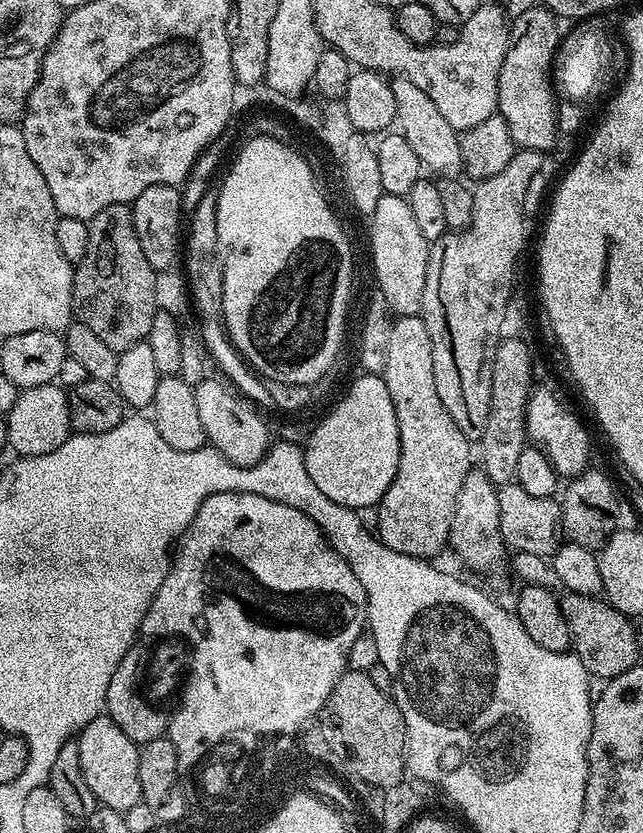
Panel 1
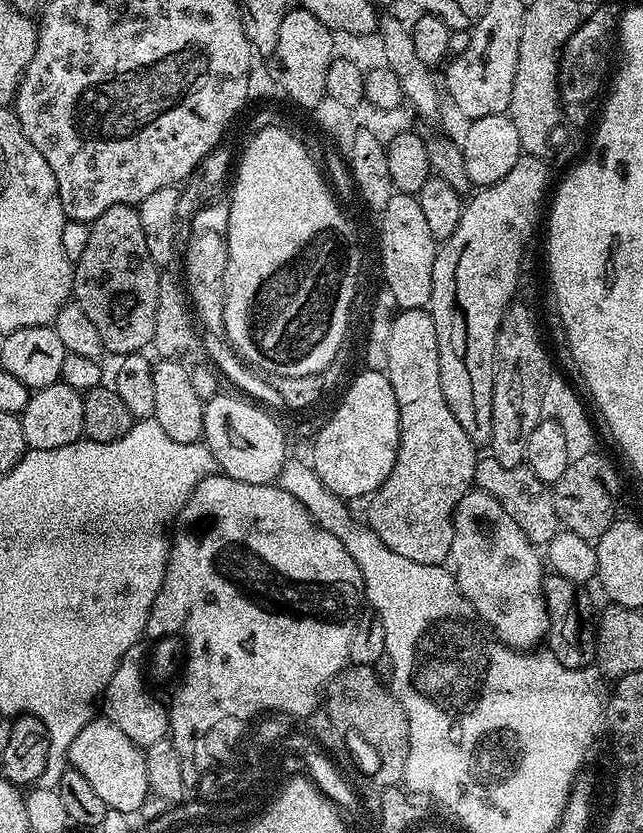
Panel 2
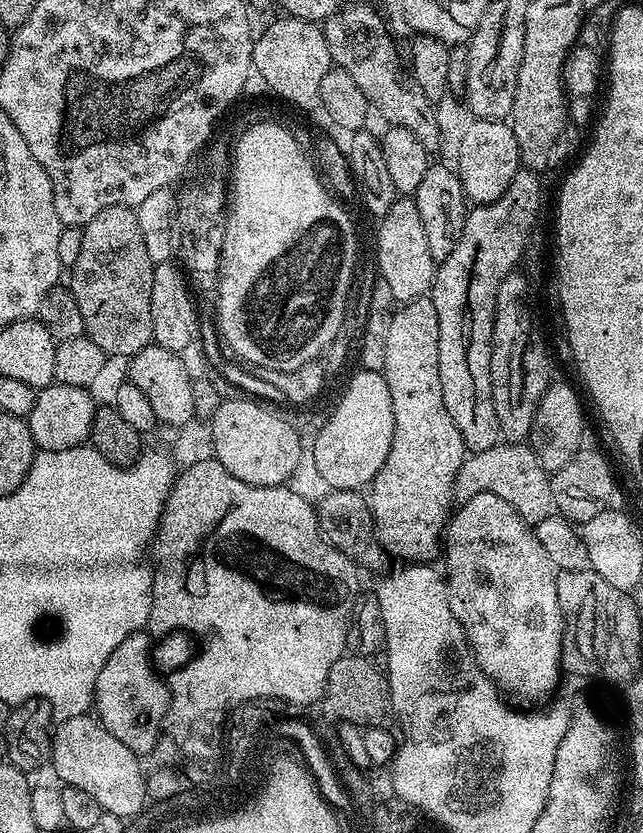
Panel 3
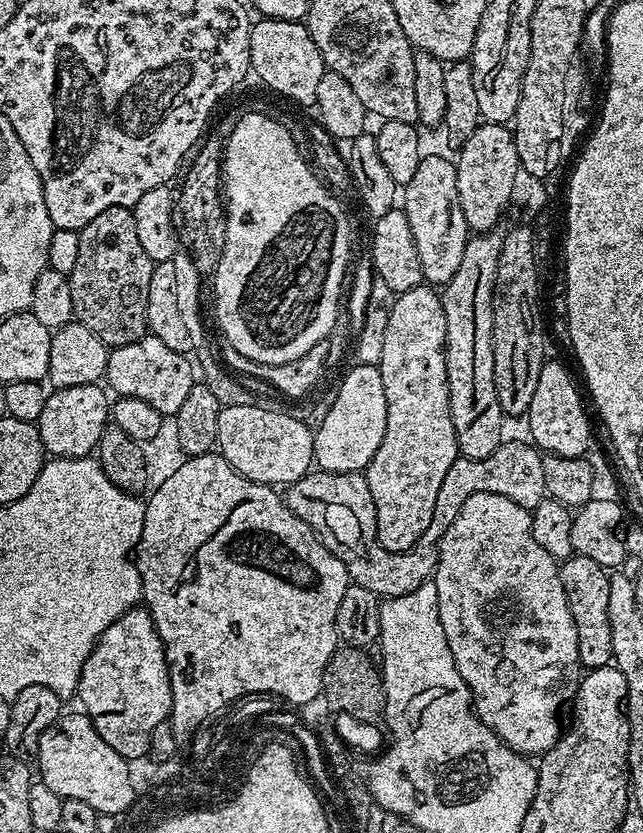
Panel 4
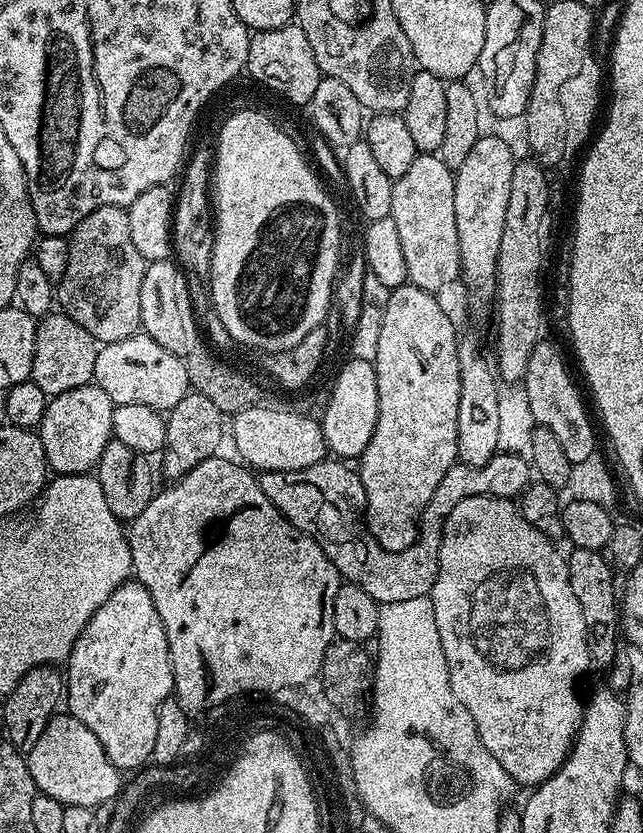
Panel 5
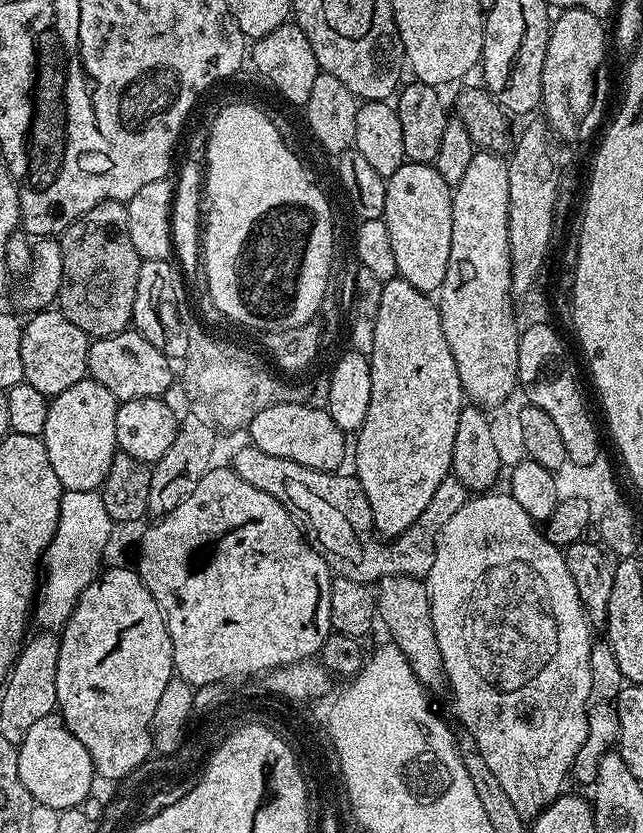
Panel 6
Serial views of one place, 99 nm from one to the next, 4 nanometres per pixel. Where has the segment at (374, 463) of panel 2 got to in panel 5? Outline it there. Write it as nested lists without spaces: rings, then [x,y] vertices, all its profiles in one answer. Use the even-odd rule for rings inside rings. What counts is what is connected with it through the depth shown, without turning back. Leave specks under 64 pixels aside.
[[[345,359],[346,362],[339,366],[336,372],[340,377],[339,382],[330,384],[330,389],[334,392],[332,396],[332,408],[323,405],[322,419],[320,425],[324,431],[324,440],[328,443],[328,452],[336,458],[348,458],[352,456],[359,458],[366,450],[370,438],[374,438],[374,426],[378,422],[378,378],[376,377],[376,365],[371,360]]]

